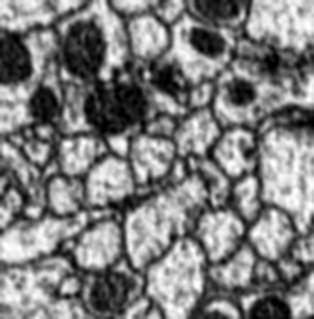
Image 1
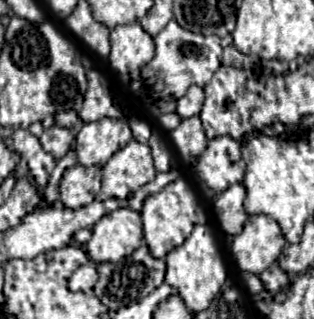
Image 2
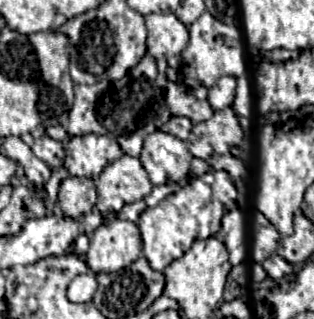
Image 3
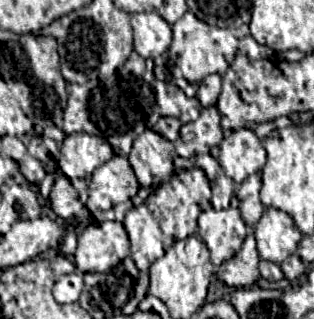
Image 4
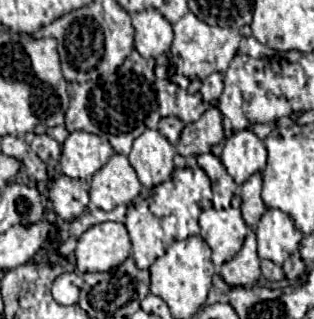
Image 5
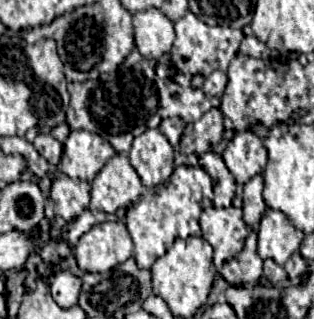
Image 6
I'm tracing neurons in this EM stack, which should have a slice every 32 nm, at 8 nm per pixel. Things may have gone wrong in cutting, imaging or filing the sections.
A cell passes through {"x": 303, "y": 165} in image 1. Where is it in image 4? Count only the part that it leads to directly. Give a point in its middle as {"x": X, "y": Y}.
{"x": 305, "y": 162}

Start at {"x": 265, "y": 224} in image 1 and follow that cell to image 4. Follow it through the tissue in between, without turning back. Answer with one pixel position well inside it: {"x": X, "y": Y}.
{"x": 278, "y": 237}

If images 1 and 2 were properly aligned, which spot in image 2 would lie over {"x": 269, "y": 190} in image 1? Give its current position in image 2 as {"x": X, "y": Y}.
{"x": 256, "y": 199}

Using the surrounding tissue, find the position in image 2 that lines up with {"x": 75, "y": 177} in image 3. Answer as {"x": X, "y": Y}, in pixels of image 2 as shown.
{"x": 83, "y": 167}

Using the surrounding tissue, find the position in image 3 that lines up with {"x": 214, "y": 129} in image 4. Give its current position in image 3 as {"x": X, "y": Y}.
{"x": 233, "y": 129}

